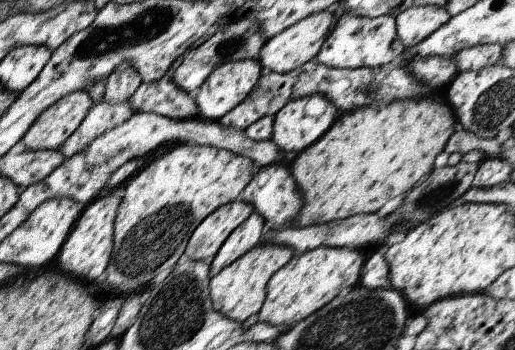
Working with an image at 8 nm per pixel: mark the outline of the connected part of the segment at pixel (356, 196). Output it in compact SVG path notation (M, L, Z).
M433 96L421 98L421 100L397 100L397 102L387 104L387 106L383 107L357 108L355 112L349 112L344 115L340 114L338 120L322 138L319 138L315 144L303 150L296 157L293 157L291 175L295 180L299 192L301 192L301 196L303 196L303 208L301 208L301 212L297 212L292 226L297 228L319 226L319 224L337 222L353 216L359 216L359 214L377 213L382 206L385 206L386 202L409 192L409 190L412 190L417 185L419 180L424 179L427 174L430 174L434 170L434 163L437 156L443 152L445 144L447 144L449 138L451 138L451 134L454 134L457 128L458 125L453 109L449 105L447 106L445 102L434 100Z

